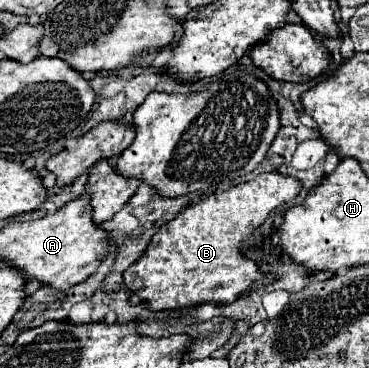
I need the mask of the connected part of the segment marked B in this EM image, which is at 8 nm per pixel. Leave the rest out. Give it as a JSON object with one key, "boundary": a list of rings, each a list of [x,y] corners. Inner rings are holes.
{"boundary":[[[263,172],[257,178],[237,184],[229,188],[227,192],[215,192],[199,202],[193,202],[185,210],[181,210],[167,226],[161,226],[157,234],[151,238],[143,258],[139,258],[133,266],[123,272],[125,286],[135,292],[143,302],[151,306],[151,310],[169,310],[169,308],[185,308],[193,304],[205,304],[205,302],[219,302],[219,304],[231,304],[237,298],[251,294],[259,288],[271,286],[279,280],[273,272],[261,272],[259,264],[255,260],[249,260],[241,252],[241,242],[253,236],[253,232],[263,224],[263,220],[279,206],[289,200],[293,200],[301,190],[301,180],[293,176],[285,176],[279,172]]]}

